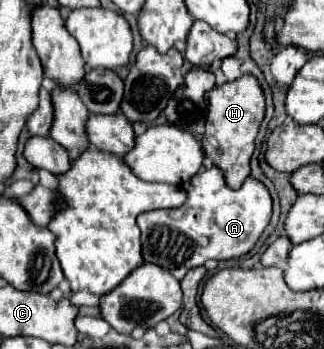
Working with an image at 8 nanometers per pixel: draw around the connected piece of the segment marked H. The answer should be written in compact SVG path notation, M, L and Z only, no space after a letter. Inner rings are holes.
M252 75L240 77L222 87L214 87L206 93L208 117L202 137L204 155L224 173L224 181L230 189L238 189L250 175L250 157L254 151L254 139L264 119L266 103L258 81Z

